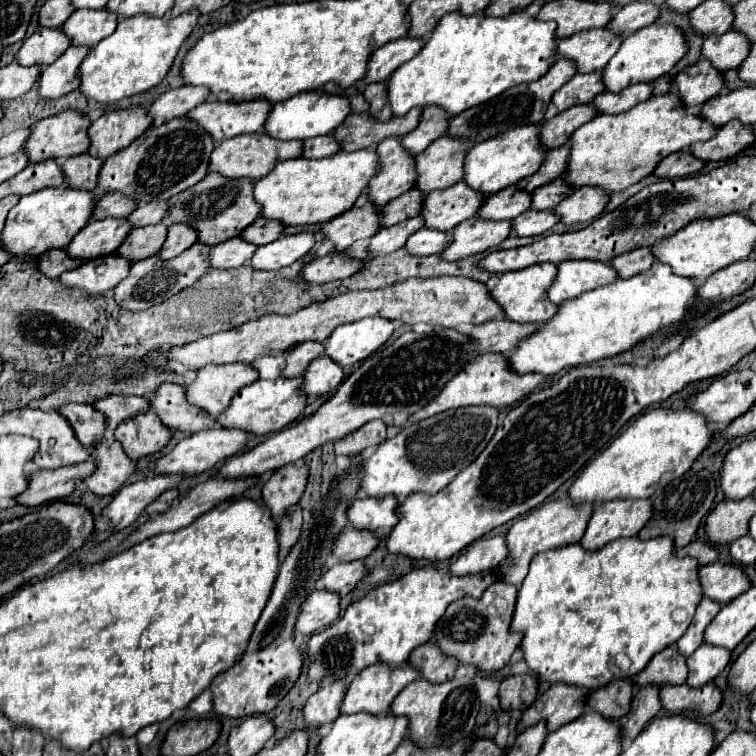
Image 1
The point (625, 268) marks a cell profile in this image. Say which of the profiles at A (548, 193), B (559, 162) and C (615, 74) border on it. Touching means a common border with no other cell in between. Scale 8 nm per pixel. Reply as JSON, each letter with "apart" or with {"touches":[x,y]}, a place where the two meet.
{"A":"apart","B":"apart","C":"apart"}

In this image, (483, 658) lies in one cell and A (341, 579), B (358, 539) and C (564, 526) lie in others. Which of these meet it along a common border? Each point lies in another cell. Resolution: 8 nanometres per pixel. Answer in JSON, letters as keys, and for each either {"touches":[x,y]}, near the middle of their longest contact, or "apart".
{"A":"apart","B":"apart","C":{"touches":[509,583]}}

